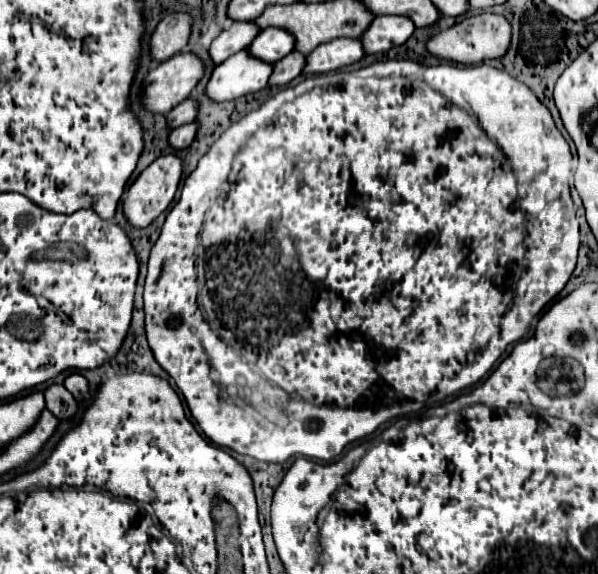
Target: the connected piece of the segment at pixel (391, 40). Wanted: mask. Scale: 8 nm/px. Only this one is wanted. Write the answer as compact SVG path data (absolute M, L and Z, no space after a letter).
M375 16L361 36L363 50L365 54L387 52L393 46L401 46L413 30L415 24L407 16Z

